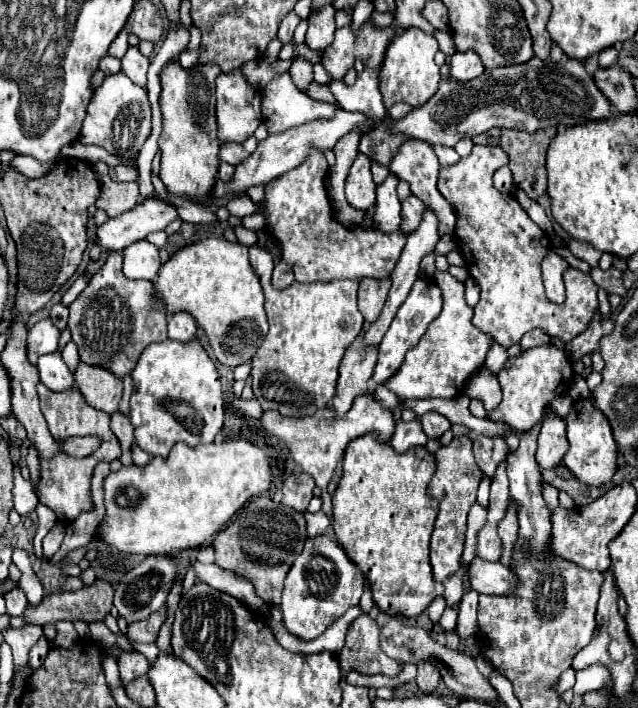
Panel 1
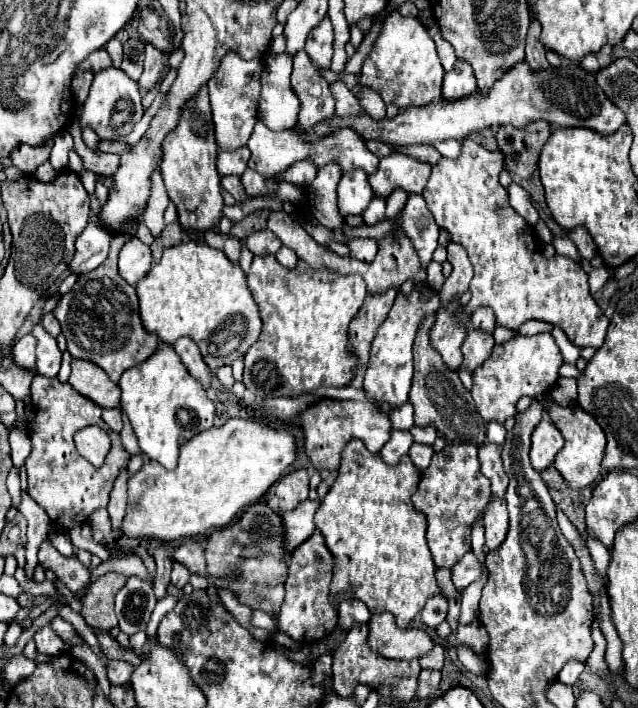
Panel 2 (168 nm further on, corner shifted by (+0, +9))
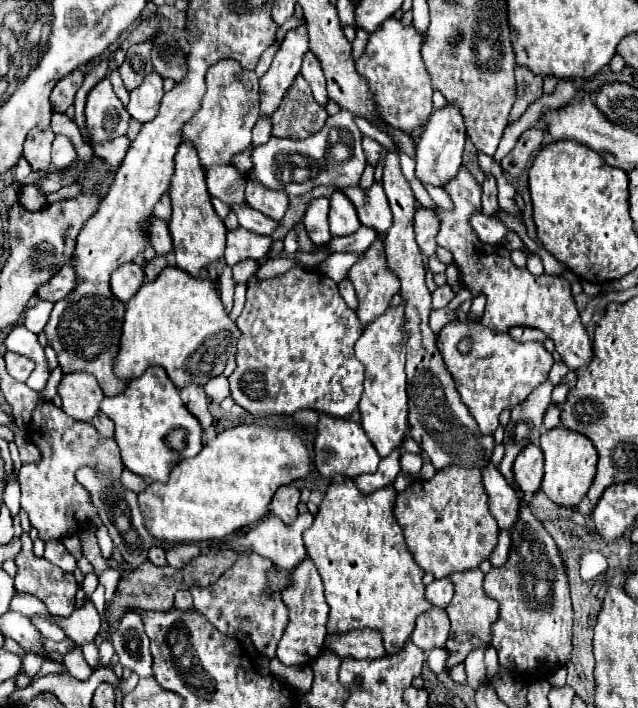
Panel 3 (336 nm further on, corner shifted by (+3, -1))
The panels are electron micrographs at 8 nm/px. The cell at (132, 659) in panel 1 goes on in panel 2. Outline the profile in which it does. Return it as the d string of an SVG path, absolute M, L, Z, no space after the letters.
M111 660L109 662L109 668L107 668L107 678L111 680L113 686L117 684L127 684L131 680L131 674L133 674L135 666L131 662L125 662L125 660Z

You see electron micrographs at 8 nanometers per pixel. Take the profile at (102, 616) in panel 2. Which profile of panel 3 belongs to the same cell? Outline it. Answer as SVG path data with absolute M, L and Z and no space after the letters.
M222 550L222 552L200 554L200 556L192 558L184 568L154 566L152 562L144 562L144 566L140 566L140 570L132 570L132 574L128 578L120 580L111 604L104 611L104 617L118 621L125 613L124 609L130 606L140 606L142 610L168 612L174 606L174 594L176 594L176 590L214 584L220 578L220 574L226 572L236 562L236 558L238 558L238 554L232 554L232 550Z

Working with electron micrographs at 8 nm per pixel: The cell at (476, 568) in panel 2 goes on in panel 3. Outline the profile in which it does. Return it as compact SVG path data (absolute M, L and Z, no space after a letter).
M448 578L434 580L424 588L424 598L434 606L448 606L448 602L452 600L452 582L448 582Z

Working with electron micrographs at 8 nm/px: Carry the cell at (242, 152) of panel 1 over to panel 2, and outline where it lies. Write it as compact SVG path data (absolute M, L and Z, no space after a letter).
M241 146L233 152L227 150L219 150L219 158L217 158L217 170L221 176L227 174L237 174L241 176L247 170L247 162L251 158L251 152L247 146Z

